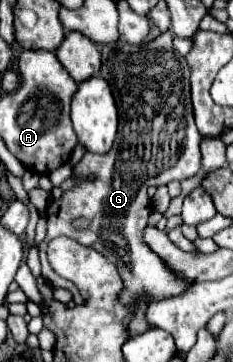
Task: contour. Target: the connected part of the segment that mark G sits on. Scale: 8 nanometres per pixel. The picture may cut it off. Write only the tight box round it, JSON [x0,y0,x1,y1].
[39,32,203,304]

